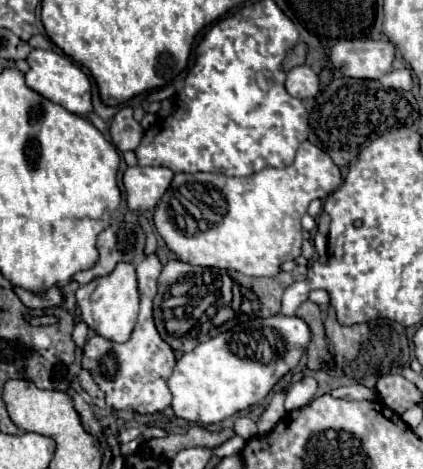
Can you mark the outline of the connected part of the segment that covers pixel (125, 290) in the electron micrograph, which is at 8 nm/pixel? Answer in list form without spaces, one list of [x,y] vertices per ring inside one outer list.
[[[118,262],[112,274],[104,278],[94,278],[92,282],[78,288],[78,306],[82,310],[82,320],[100,336],[114,342],[126,342],[134,330],[138,316],[138,284],[136,268],[130,262]]]

